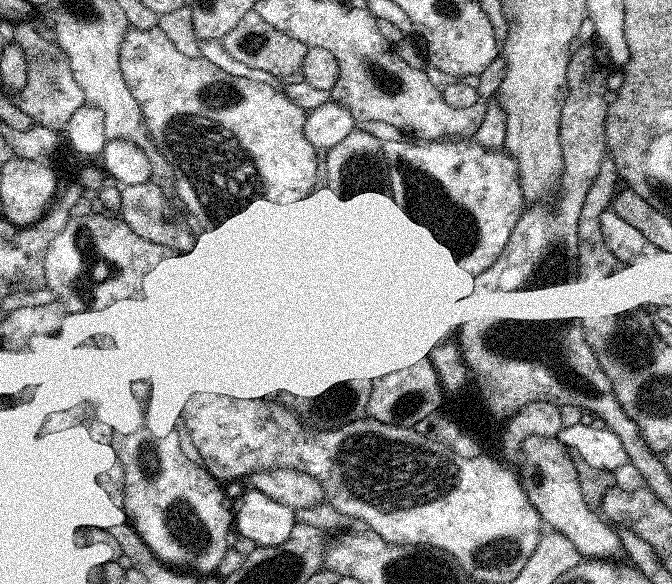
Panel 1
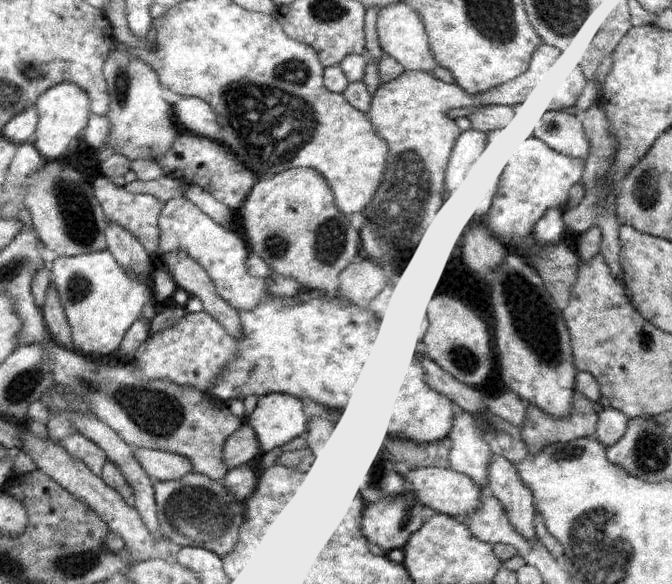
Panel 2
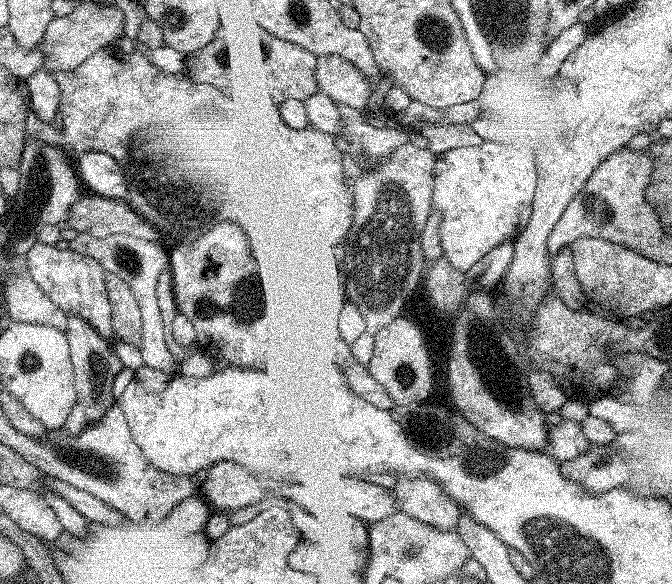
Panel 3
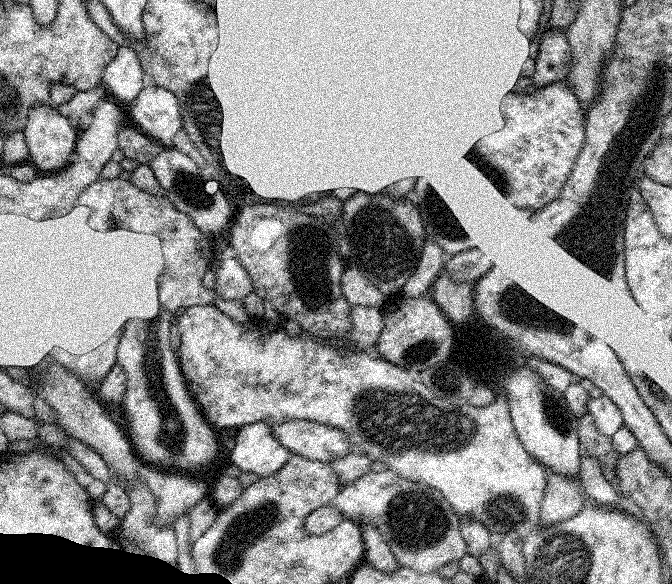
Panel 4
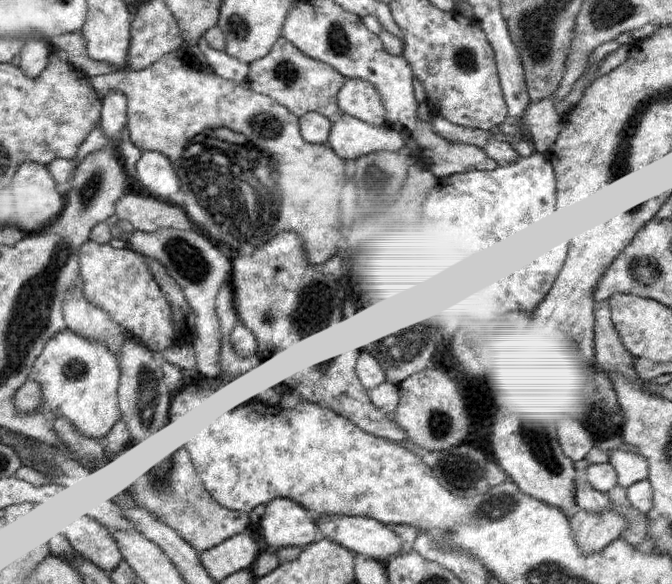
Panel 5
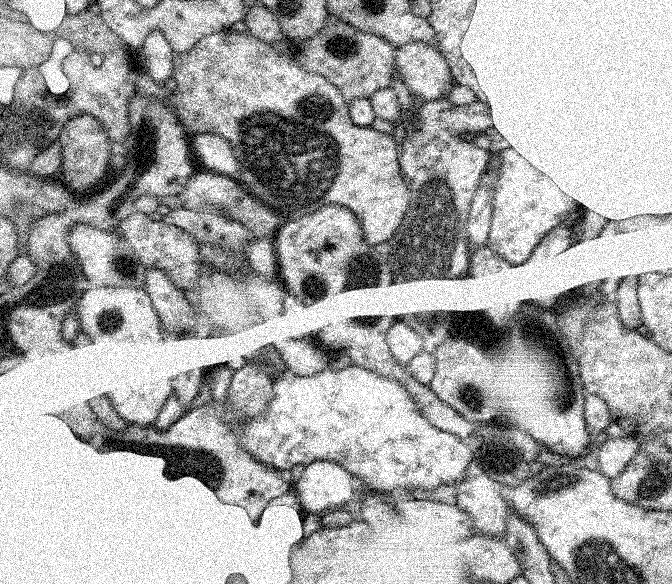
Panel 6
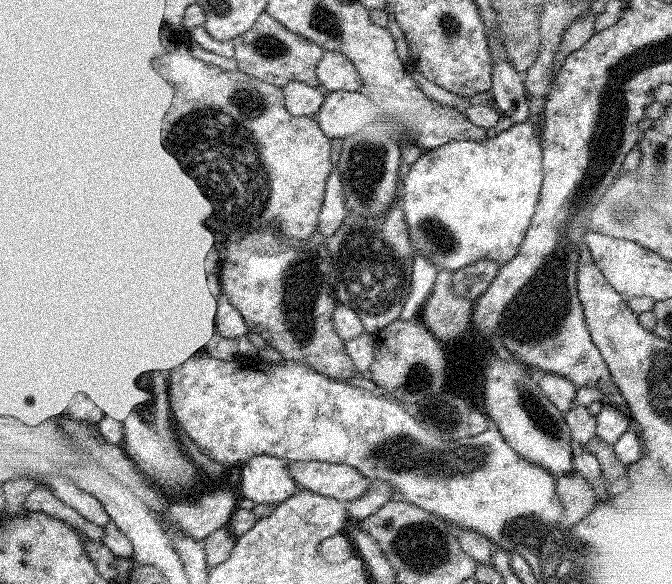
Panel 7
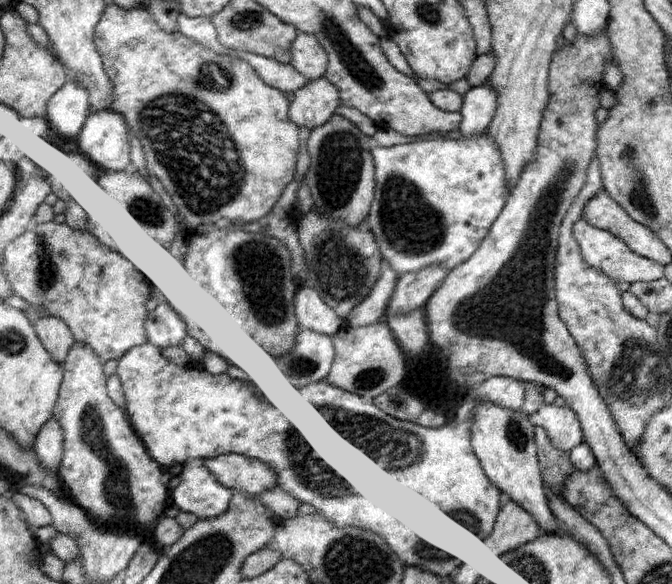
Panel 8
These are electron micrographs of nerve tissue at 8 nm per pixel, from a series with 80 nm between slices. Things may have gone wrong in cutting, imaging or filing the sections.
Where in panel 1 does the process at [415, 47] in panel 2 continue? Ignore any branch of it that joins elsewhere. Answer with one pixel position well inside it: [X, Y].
[322, 68]

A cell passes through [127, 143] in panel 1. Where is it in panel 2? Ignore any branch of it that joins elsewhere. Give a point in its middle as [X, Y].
[193, 114]

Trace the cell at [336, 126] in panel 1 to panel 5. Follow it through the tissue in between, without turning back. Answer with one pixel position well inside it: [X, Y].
[353, 139]

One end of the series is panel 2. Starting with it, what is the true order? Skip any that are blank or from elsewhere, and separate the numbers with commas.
2, 6, 3, 5, 7, 4, 8, 1

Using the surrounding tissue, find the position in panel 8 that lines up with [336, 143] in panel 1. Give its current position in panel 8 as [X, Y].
[315, 132]

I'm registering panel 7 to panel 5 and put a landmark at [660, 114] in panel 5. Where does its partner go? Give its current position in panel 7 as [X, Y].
[647, 76]

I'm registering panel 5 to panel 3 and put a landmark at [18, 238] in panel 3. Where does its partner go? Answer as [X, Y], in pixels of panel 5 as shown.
[71, 230]

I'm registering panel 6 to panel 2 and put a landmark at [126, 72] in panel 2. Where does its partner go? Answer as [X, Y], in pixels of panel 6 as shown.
[153, 103]

